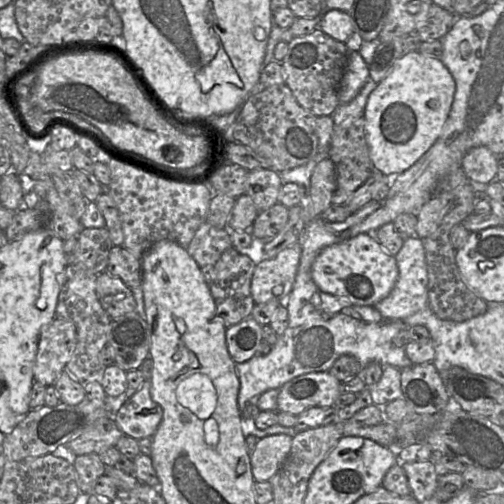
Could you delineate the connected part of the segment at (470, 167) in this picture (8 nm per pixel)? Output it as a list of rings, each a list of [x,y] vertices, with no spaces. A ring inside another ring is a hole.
[[[477,146],[469,150],[463,158],[462,168],[472,182],[490,184],[496,180],[497,160],[486,146]]]

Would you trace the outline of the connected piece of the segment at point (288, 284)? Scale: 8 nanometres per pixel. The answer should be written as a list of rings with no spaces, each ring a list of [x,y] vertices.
[[[295,243],[277,254],[274,258],[264,259],[255,266],[252,281],[251,293],[255,304],[262,304],[273,298],[278,298],[281,305],[288,306],[289,295],[300,265],[302,246]]]

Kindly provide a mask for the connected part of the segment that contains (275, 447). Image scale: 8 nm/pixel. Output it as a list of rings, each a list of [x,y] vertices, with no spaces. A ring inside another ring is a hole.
[[[274,434],[258,439],[254,452],[250,455],[252,475],[255,481],[270,481],[289,455],[292,437]]]

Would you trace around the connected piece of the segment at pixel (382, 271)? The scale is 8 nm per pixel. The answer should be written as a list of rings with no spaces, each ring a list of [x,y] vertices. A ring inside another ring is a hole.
[[[357,236],[325,247],[311,268],[315,284],[328,294],[346,297],[359,306],[373,306],[384,300],[394,288],[399,276],[395,257],[389,254],[374,236]]]

